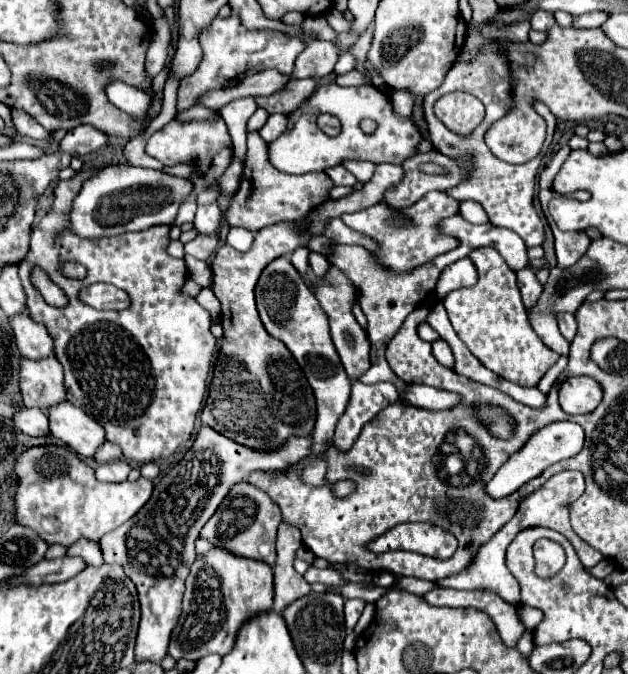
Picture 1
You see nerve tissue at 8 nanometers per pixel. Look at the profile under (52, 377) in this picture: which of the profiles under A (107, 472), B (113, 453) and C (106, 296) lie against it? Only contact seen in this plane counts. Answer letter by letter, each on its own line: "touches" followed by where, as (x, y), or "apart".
A: apart
B: apart
C: apart

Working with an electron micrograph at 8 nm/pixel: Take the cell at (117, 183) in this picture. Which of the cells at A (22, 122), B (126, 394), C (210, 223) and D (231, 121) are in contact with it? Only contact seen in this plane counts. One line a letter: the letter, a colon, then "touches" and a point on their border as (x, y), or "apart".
A: apart
B: touches (116, 235)
C: apart
D: apart

